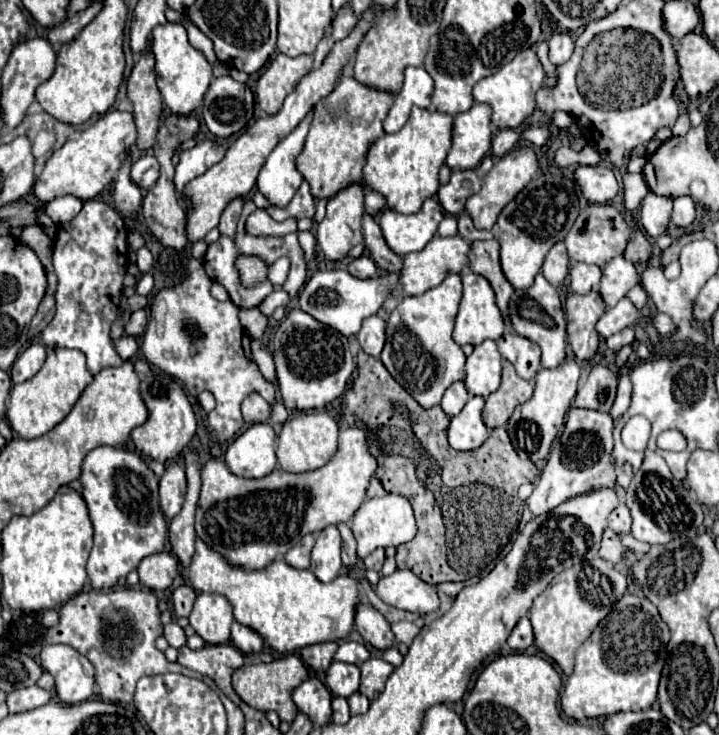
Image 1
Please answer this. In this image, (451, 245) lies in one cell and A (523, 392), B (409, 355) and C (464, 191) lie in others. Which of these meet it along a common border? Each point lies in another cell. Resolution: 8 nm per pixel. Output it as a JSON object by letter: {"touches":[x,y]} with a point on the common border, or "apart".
{"A":"apart","B":{"touches":[432,286]},"C":"apart"}

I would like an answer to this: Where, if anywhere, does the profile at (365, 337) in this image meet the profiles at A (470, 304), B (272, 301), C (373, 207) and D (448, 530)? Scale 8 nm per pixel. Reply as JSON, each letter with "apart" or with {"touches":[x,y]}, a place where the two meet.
{"A":"apart","B":"apart","C":"apart","D":{"touches":[370,354]}}

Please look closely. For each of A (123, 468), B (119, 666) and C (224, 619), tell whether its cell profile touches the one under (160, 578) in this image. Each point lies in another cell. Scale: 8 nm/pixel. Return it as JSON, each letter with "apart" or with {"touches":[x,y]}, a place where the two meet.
{"A":{"touches":[147,556]},"B":{"touches":[149,589]},"C":"apart"}

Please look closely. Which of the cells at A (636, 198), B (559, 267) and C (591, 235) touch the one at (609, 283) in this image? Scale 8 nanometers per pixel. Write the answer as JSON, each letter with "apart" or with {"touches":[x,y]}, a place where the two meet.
{"A":"apart","B":"apart","C":{"touches":[612,258]}}

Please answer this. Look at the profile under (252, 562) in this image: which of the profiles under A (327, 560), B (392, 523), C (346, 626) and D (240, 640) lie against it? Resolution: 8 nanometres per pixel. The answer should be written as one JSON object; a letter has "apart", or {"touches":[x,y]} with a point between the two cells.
{"A":{"touches":[325,527]},"B":{"touches":[357,510]},"C":{"touches":[230,562]},"D":"apart"}

